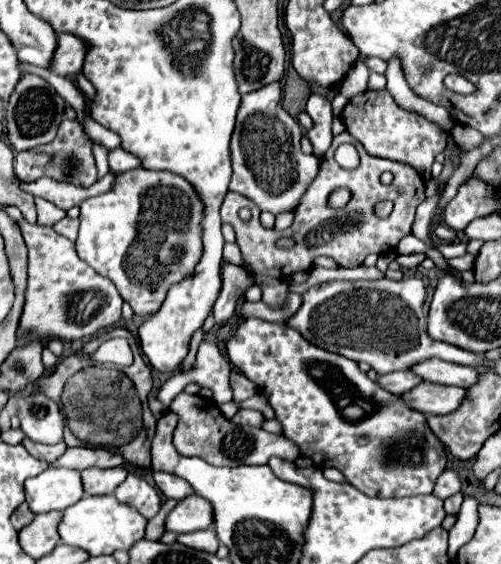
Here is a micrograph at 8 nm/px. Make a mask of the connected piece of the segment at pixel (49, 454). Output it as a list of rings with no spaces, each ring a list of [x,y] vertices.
[[[26,440],[26,442],[22,442],[22,444],[28,448],[28,452],[30,452],[32,456],[36,456],[36,458],[40,458],[40,460],[46,460],[48,464],[54,462],[54,460],[66,450],[66,444],[64,444],[64,442],[58,442],[58,444],[50,446],[50,444],[36,444],[36,442],[32,442],[32,440]]]

